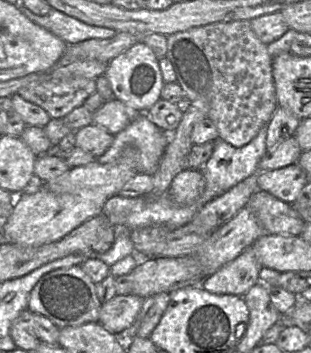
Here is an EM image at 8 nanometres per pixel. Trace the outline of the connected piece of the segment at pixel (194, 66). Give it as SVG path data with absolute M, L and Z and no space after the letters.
M238 20L230 22L216 22L204 26L194 27L186 31L180 31L167 36L167 54L176 73L176 82L180 85L185 94L185 103L192 103L197 100L205 100L208 103L208 119L210 119L218 130L218 138L229 143L235 148L241 148L254 139L260 129L267 125L275 110L278 107L276 90L272 76L272 58L270 57L267 45L261 42L253 32L250 20Z

